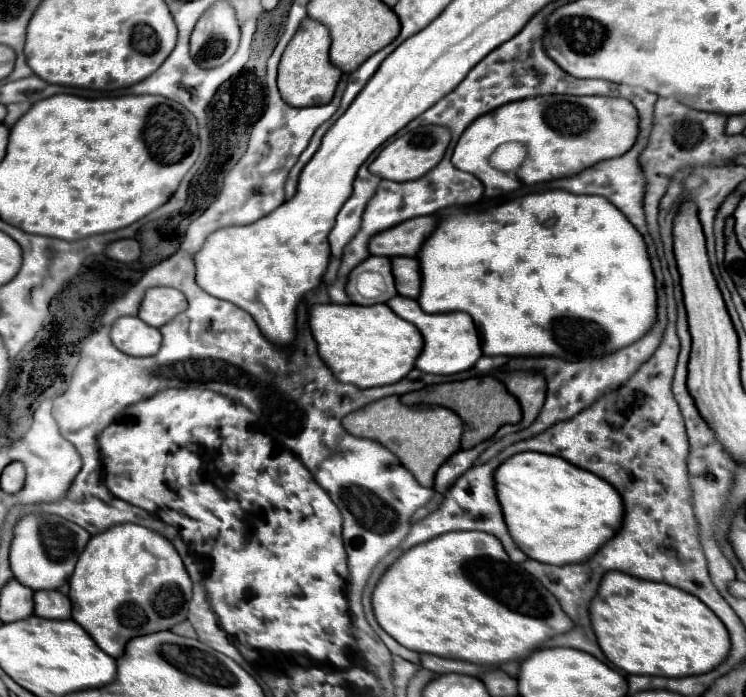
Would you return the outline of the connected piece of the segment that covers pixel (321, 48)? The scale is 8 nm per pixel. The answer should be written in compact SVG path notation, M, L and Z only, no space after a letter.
M307 17L301 23L295 37L289 41L279 63L277 85L285 103L293 107L313 107L313 105L327 105L333 99L335 87L341 77L341 69L331 65L329 45L331 45L331 37L327 27Z

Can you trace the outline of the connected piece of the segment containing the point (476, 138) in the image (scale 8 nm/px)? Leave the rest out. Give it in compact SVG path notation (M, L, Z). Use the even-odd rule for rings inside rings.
M545 95L501 105L475 119L453 151L453 165L481 179L485 199L517 191L527 185L573 177L603 159L625 155L637 141L637 109L621 97L569 97ZM503 141L525 141L527 159L517 171L501 173L489 165L489 155Z

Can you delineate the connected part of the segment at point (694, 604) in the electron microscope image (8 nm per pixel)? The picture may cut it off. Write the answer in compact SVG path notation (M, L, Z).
M609 571L591 601L591 625L605 657L631 675L685 677L709 673L729 655L729 633L697 597L665 583Z

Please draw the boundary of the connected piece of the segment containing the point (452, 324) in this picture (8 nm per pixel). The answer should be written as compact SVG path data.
M397 295L397 297L389 299L387 305L399 317L413 323L425 339L425 347L423 347L417 363L415 363L417 369L421 369L425 373L433 373L433 375L453 375L453 373L461 373L461 371L471 369L481 359L481 355L483 355L481 339L479 339L477 327L475 327L469 313L453 311L453 313L431 315L431 313L425 313L415 299L405 299L403 295Z

